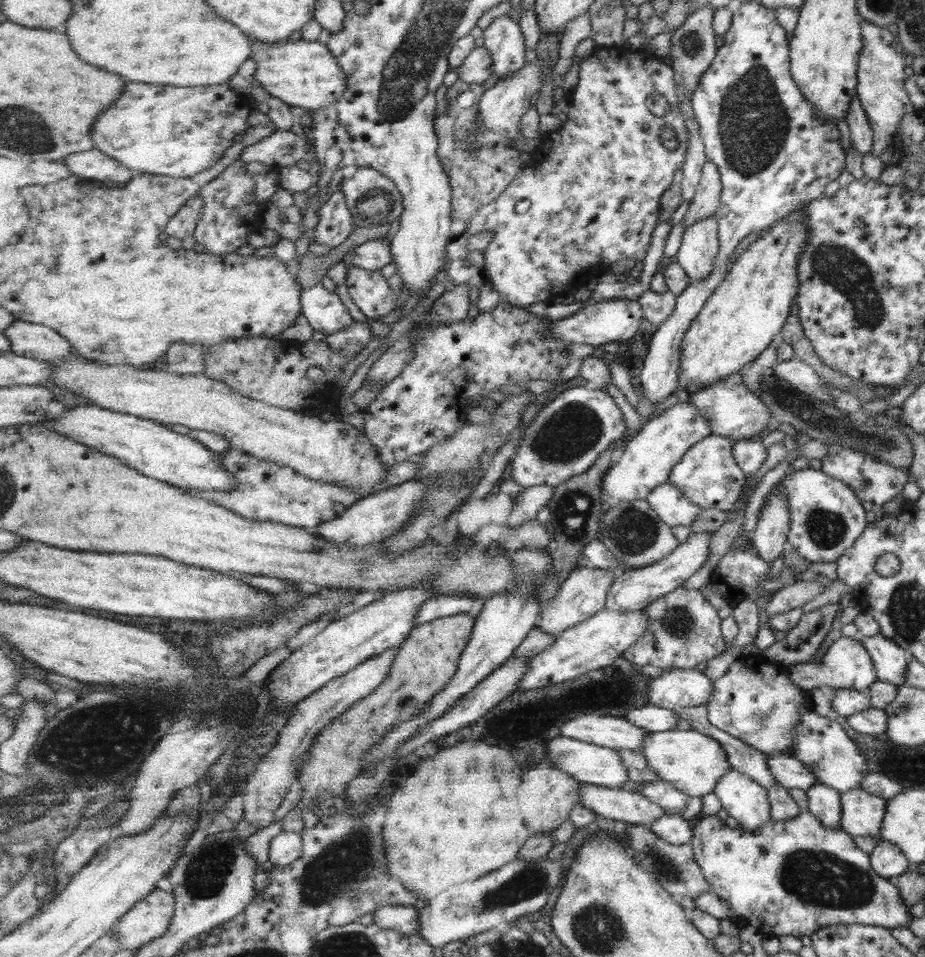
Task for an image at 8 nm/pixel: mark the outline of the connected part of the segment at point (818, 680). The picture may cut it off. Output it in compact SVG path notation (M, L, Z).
M857 636L836 639L829 645L827 652L823 652L823 658L819 662L795 662L789 666L788 671L791 682L807 692L812 688L824 689L825 687L833 689L850 688L862 691L868 689L878 679L875 676L871 657L867 654L865 647L858 642Z

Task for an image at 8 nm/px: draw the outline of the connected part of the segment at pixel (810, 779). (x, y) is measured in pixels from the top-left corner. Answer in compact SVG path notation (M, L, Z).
M779 754L765 755L765 757L767 757L767 767L779 787L784 789L800 788L805 791L818 784L816 775L795 757Z

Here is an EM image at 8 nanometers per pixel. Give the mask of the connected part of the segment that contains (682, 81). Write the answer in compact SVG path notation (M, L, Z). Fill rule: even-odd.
M697 8L690 15L687 22L673 32L671 44L671 59L675 72L678 94L693 90L697 86L699 75L709 67L713 60L715 49L715 35L712 32L713 8Z

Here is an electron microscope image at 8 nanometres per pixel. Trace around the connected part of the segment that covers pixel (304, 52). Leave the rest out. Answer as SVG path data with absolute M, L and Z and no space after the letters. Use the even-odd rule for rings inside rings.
M301 39L294 43L273 45L256 40L251 60L255 61L258 67L255 79L259 80L272 96L279 97L292 106L305 108L307 112L335 104L349 89L350 78L330 48L321 42Z

